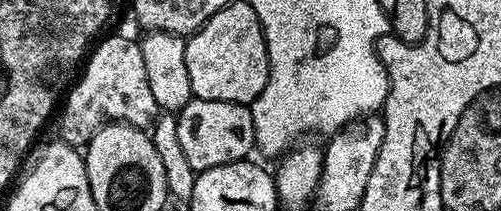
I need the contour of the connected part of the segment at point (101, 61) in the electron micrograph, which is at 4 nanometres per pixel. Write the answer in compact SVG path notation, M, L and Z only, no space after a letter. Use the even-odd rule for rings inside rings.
M109 37L99 45L88 54L89 62L87 57L85 70L77 86L70 91L61 113L60 140L74 147L84 146L103 125L124 123L148 130L159 116L155 95L151 95L151 87L147 84L140 44L129 37Z

